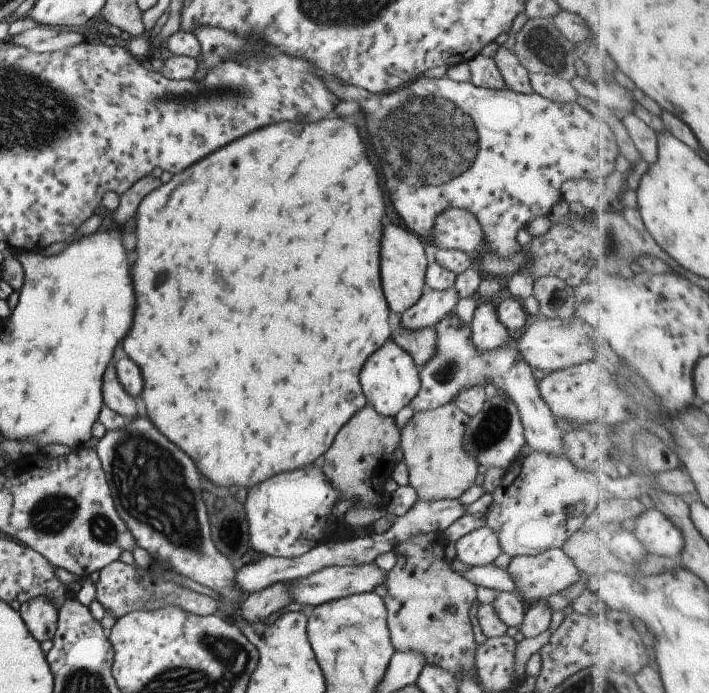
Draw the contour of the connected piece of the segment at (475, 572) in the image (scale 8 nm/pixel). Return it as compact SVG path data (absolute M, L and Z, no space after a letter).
M492 563L485 566L469 566L460 573L465 580L469 581L476 588L491 588L506 593L515 593L515 584L509 578L505 569L495 568Z

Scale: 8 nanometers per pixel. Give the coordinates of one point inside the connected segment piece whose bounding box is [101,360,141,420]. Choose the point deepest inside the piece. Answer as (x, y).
(114, 397)

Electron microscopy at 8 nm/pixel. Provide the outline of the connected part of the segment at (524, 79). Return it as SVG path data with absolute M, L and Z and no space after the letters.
M498 46L491 59L495 62L507 89L519 94L533 93L528 81L528 72L517 62L512 50L505 46Z

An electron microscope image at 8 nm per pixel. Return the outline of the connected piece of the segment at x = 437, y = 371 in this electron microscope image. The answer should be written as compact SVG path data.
M454 311L447 312L435 326L435 354L418 368L419 390L409 402L409 408L414 412L433 410L438 406L451 403L459 390L467 388L483 388L489 381L495 390L509 398L519 415L523 436L528 450L547 452L555 456L563 455L562 432L555 426L554 416L549 407L543 402L537 384L533 380L532 368L523 362L513 343L496 349L477 352L469 340L470 325L464 325Z

